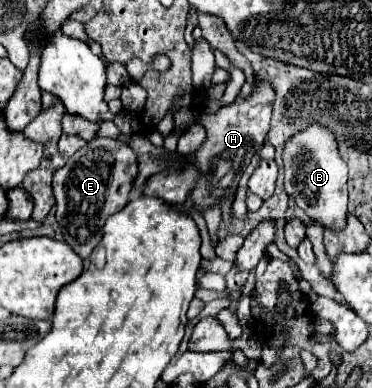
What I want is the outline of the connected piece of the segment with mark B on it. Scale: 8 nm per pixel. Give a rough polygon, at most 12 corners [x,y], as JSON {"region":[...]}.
{"region":[[312,124],[284,150],[284,186],[304,214],[340,232],[348,168]]}

